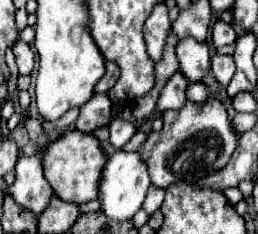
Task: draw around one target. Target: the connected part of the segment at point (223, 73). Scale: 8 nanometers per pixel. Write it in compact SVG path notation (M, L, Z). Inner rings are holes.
M215 54L215 56L211 58L211 64L213 64L213 74L215 74L215 78L217 78L223 86L227 86L229 80L233 78L233 74L235 74L235 62L233 62L233 58L231 58L231 56L225 56L225 54Z

